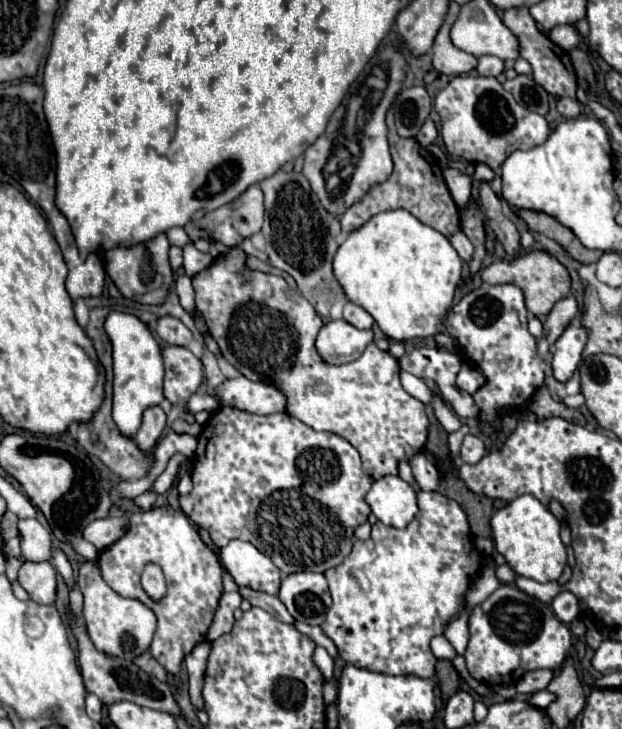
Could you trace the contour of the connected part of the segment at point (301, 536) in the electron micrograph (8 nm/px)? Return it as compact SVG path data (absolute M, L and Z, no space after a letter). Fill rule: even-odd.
M221 407L217 415L211 415L207 427L199 433L199 445L195 451L195 467L193 467L193 491L187 497L179 497L181 509L183 513L199 527L205 527L213 539L215 545L225 547L231 539L243 539L253 543L261 553L265 553L267 557L271 557L271 561L283 571L283 573L297 573L297 571L315 571L315 573L323 573L335 565L339 565L353 547L353 529L361 523L367 521L369 517L369 505L365 503L365 495L369 491L371 479L363 473L361 469L361 457L357 453L357 449L343 437L335 435L335 433L319 433L313 431L309 425L301 423L299 419L283 413L273 413L273 415L251 415L251 413L243 413L239 409L233 407ZM221 411L229 411L229 425L223 423L223 413Z

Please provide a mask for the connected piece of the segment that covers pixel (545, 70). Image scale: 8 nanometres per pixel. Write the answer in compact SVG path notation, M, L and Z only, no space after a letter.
M519 7L519 9L507 9L503 13L503 23L513 31L513 35L519 41L519 55L523 59L527 59L533 67L533 77L535 81L553 97L569 97L576 98L577 93L577 75L575 69L571 65L571 59L567 55L567 51L563 51L561 47L557 47L545 33L541 33L535 25L535 19L529 15L527 7Z

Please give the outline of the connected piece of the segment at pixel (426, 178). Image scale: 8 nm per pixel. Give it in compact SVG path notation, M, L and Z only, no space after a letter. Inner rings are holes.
M391 111L387 113L387 129L389 129L389 147L391 147L391 157L393 157L393 173L385 183L373 185L357 203L353 203L353 207L347 207L347 211L341 215L341 229L349 233L361 227L375 213L381 213L387 209L407 209L421 223L449 237L451 233L459 229L459 211L457 211L455 201L449 195L449 189L443 181L441 169L435 157L427 153L415 139L405 139L397 135Z

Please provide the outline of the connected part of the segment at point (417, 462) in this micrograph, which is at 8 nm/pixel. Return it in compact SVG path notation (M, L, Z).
M417 453L415 457L411 457L409 465L413 469L413 477L415 477L421 491L435 491L437 489L439 471L423 453Z

